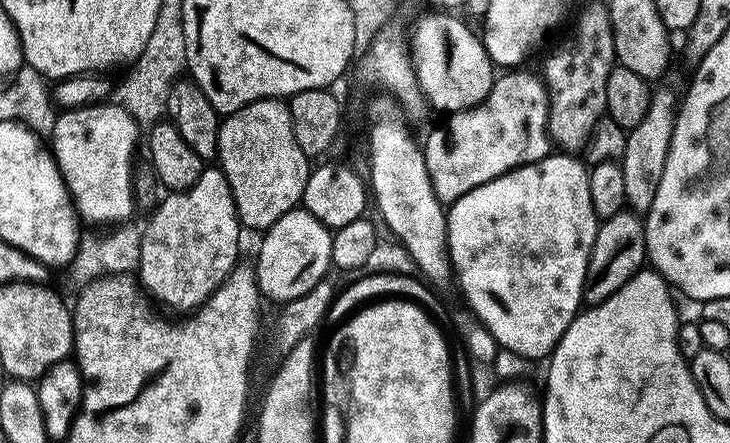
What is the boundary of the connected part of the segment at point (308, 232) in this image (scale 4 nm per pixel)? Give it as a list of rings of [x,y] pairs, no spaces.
[[[297,206],[291,212],[282,214],[274,226],[263,233],[264,241],[260,244],[260,253],[254,259],[256,284],[265,301],[277,300],[284,306],[289,301],[300,299],[308,291],[328,276],[332,264],[333,233],[318,218],[314,218],[303,207]]]

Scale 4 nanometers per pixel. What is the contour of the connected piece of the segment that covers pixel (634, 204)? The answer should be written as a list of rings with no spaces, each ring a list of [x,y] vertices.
[[[653,91],[646,118],[642,118],[642,122],[638,122],[638,126],[628,132],[626,150],[619,165],[622,170],[624,203],[637,214],[647,214],[654,202],[654,194],[658,194],[658,182],[662,182],[662,170],[666,170],[666,158],[674,134],[677,111],[678,96],[672,92]]]

